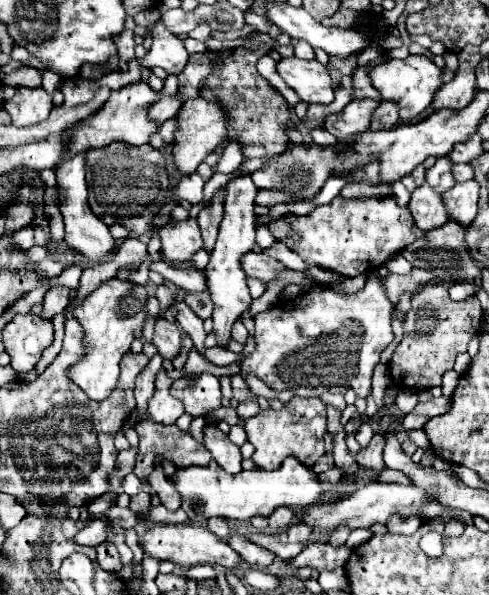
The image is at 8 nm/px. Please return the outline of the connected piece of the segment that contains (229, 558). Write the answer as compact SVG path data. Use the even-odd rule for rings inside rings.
M153 524L139 540L139 546L145 554L149 554L155 560L169 560L181 566L197 566L197 564L221 564L227 568L237 568L241 564L241 558L237 552L223 540L219 540L213 532L201 526L193 524Z

